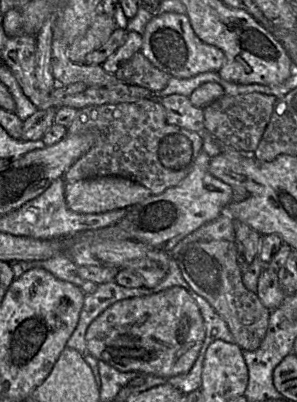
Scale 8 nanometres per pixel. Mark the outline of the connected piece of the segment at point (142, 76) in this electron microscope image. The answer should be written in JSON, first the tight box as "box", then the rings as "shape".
{"box":[114,52,171,93],"shape":[[[141,52],[135,53],[114,75],[126,84],[144,87],[153,93],[163,90],[171,78],[155,67]]]}

